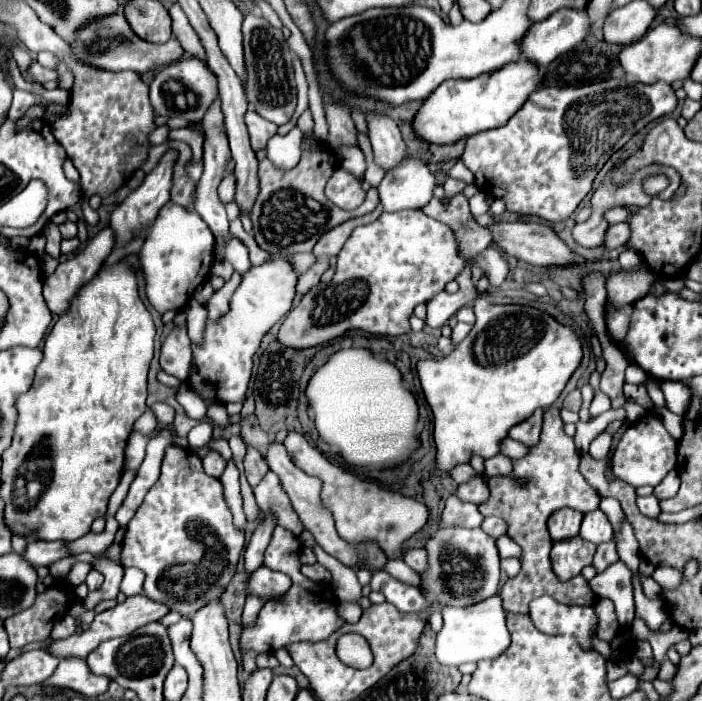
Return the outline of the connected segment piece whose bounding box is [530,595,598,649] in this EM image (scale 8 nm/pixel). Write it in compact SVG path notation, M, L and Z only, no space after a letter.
M544 595L530 605L530 619L542 633L570 633L584 649L590 649L590 637L596 631L596 613L592 607L568 607Z

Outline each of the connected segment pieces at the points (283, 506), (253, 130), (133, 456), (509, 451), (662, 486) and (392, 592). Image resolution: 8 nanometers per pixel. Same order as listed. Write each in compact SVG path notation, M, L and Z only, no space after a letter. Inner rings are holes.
M270 471L262 479L262 483L254 489L254 495L256 495L256 503L262 509L262 513L268 513L268 511L276 513L278 525L282 525L284 529L292 531L294 535L300 535L304 531L304 525L298 519L296 511L292 509L290 497L284 493L284 489L282 489L280 479L276 477L276 473Z
M246 111L244 119L246 119L246 125L248 125L252 149L254 149L254 151L264 149L266 143L268 143L268 139L270 139L272 135L276 135L278 127L276 127L274 123L270 123L270 121L264 121L264 119L262 119L258 113L254 113L254 111Z
M132 433L128 439L128 447L126 447L126 467L128 469L138 469L142 459L144 459L144 449L146 449L148 437L144 433Z
M508 437L508 439L502 441L502 453L508 455L508 457L512 457L512 459L520 459L520 457L524 457L528 453L528 447Z
M674 469L672 473L668 473L668 475L662 479L662 483L658 483L658 485L654 487L654 495L658 497L658 501L664 501L664 499L674 497L674 495L678 493L678 487L680 487L680 477L678 477L678 473L676 473L676 469Z
M374 577L372 579L372 589L374 591L384 591L386 599L392 605L396 605L400 611L406 611L406 613L428 611L428 601L422 597L418 587L408 587L404 583L396 583L392 577L388 577L388 579Z

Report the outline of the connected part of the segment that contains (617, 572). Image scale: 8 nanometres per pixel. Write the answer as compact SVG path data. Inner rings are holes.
M618 561L610 565L606 571L598 573L592 581L588 581L596 597L608 597L614 601L618 623L624 629L632 625L632 617L634 617L634 595L632 595L630 579L632 579L632 571L622 561Z

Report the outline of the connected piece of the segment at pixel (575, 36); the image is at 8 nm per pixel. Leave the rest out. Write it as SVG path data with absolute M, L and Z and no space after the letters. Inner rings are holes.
M586 7L584 9L560 9L554 15L550 15L546 21L540 21L530 27L522 41L522 57L528 61L534 61L538 67L548 67L558 55L570 51L578 43L582 43L592 29L592 21L588 17Z

